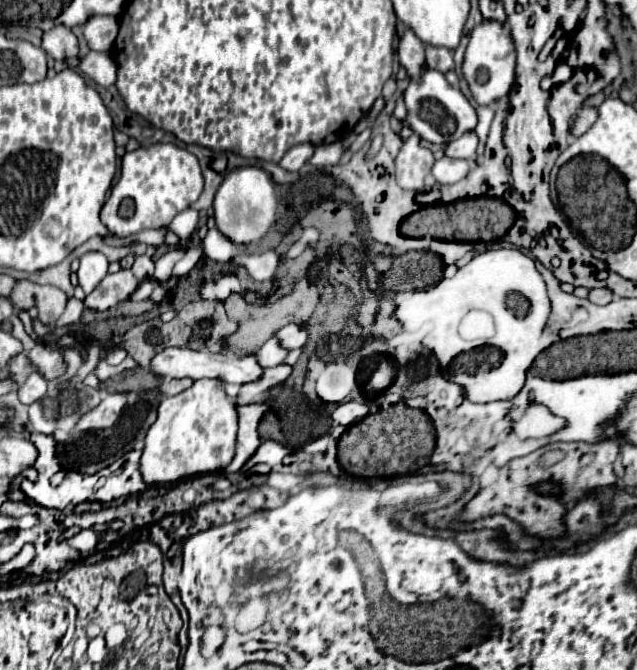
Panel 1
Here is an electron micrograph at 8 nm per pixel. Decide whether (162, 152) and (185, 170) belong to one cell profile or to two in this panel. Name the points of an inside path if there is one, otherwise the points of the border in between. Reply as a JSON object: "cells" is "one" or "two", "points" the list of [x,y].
{"cells":"one","points":[[171,150],[174,168]]}

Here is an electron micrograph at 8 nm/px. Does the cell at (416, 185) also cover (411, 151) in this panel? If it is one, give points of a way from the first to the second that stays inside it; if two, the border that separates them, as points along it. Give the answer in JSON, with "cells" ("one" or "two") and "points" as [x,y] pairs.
{"cells":"one","points":[[415,168]]}

